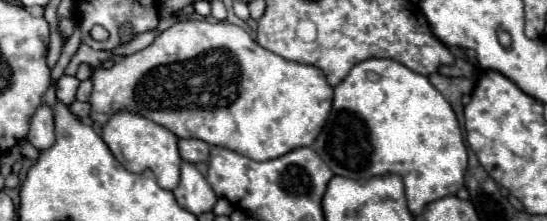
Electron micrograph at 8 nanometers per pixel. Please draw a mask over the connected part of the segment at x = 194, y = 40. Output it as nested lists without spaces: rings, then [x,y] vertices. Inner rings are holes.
[[[181,19],[143,51],[123,57],[123,61],[109,69],[97,67],[91,79],[93,93],[89,103],[93,107],[91,119],[95,123],[105,125],[117,111],[131,111],[167,127],[177,137],[197,137],[209,145],[237,151],[255,161],[269,161],[297,147],[311,145],[327,123],[333,103],[333,87],[327,83],[321,69],[287,61],[263,49],[245,29],[225,21],[209,23]],[[191,109],[199,109],[199,133],[191,133],[187,127]]]

